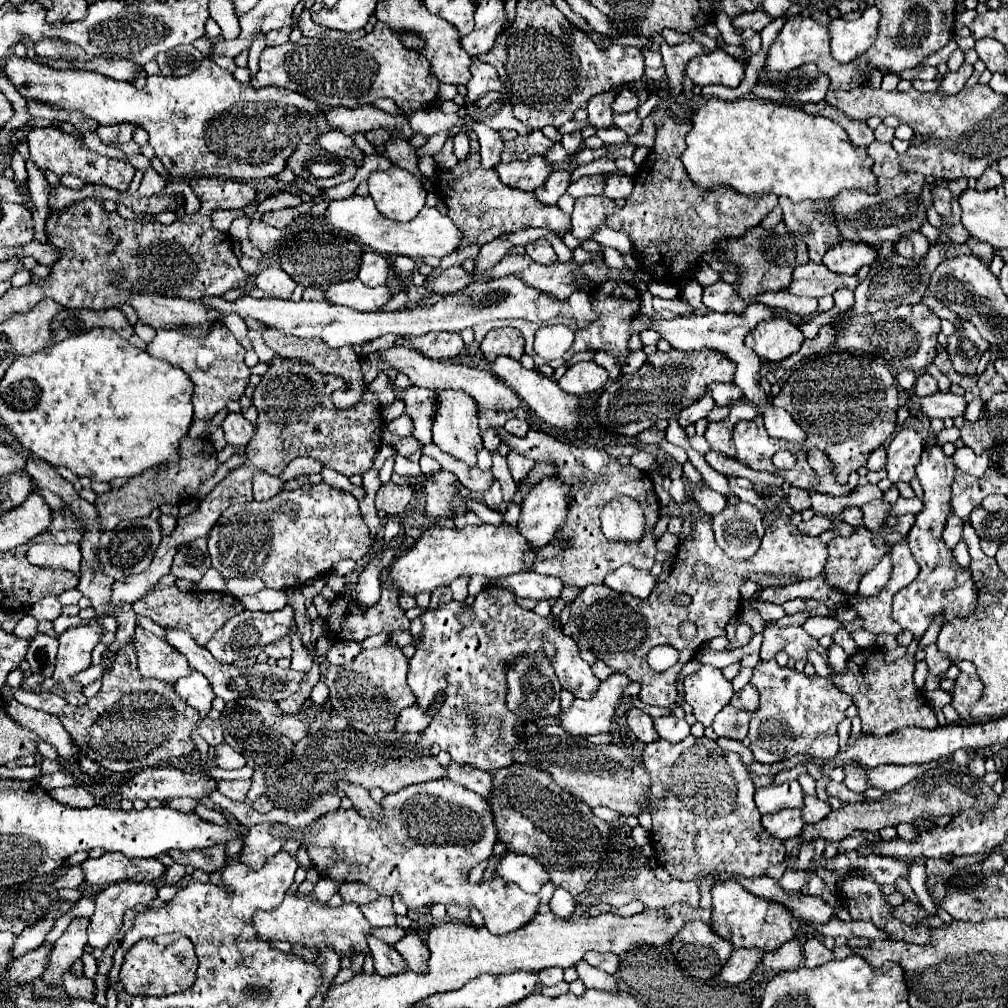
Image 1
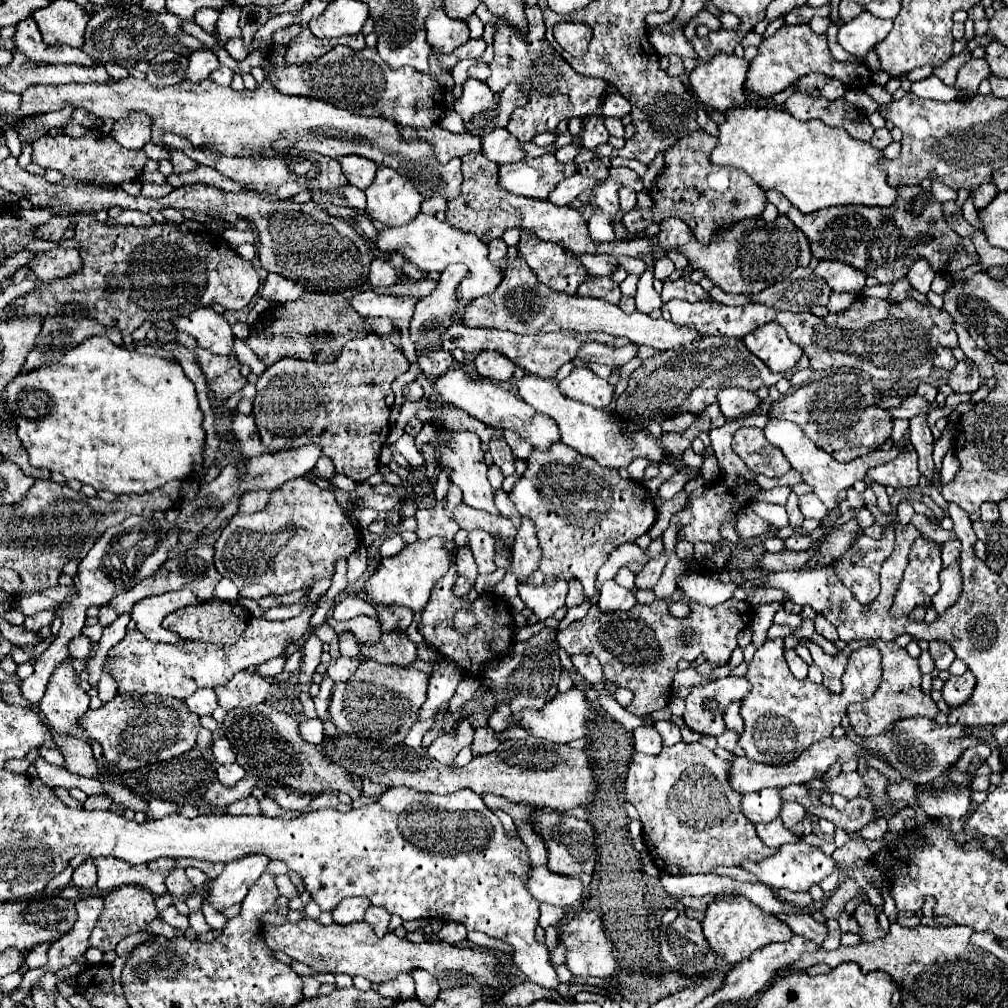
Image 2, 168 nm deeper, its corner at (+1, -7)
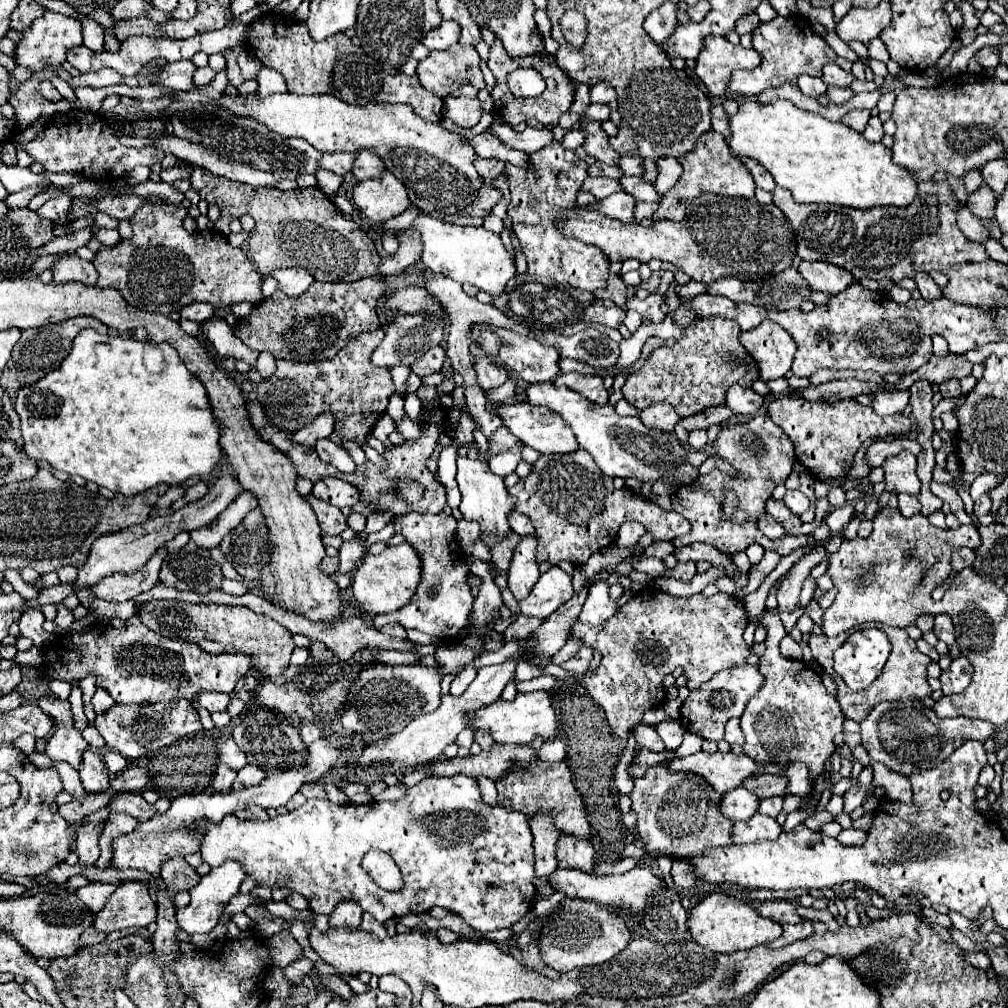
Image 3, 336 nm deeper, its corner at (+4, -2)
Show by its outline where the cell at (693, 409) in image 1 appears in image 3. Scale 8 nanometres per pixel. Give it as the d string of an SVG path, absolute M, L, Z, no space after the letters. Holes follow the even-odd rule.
M653 404L653 406L645 408L639 418L645 426L665 430L665 432L671 432L675 428L675 424L679 422L679 416L671 404Z

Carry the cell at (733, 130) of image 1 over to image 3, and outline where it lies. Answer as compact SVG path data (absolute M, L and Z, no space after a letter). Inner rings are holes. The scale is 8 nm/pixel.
M757 100L741 102L739 110L729 118L731 136L727 146L735 156L747 156L759 162L777 182L777 186L789 190L799 204L839 204L853 208L873 208L873 206L905 206L917 196L917 182L907 170L891 162L891 150L883 144L871 144L863 134L853 128L831 122L821 114L801 110L789 100L777 100L771 104L761 104Z

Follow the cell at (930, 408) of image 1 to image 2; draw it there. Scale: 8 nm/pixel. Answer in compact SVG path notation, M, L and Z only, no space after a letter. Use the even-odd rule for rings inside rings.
M910 395L910 397L902 399L900 407L890 409L888 413L892 413L892 419L912 419L918 413L932 411L932 409L938 409L938 405L936 403L928 403L926 399L920 399L918 395Z

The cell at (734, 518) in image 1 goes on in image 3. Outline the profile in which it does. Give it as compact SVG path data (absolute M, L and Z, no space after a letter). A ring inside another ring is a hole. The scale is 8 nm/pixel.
M769 514L759 516L757 528L759 528L767 538L773 538L773 540L777 540L777 538L781 538L781 536L785 534L785 528L783 528L777 520L773 520Z

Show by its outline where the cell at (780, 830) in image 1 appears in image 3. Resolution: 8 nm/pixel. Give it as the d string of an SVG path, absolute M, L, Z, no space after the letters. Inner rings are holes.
M755 814L753 818L745 822L735 822L733 830L733 842L735 844L751 844L759 840L777 840L781 834L781 826L775 822L775 818Z

